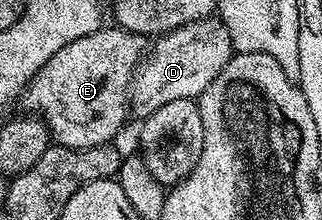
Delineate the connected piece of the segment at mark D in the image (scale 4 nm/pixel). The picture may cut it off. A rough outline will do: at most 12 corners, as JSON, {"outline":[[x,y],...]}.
{"outline":[[215,16],[158,35],[133,82],[136,119],[198,99],[232,53]]}

